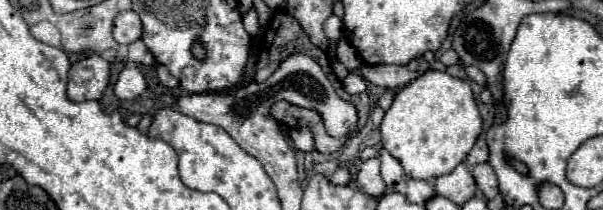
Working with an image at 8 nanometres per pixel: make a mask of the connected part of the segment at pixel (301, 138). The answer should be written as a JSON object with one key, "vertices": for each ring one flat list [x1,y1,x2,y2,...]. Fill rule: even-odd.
{"vertices":[[295,128,295,130,291,130,291,140,293,140,297,150,303,150,303,152,315,150,313,148,313,136,311,136,309,128]]}

